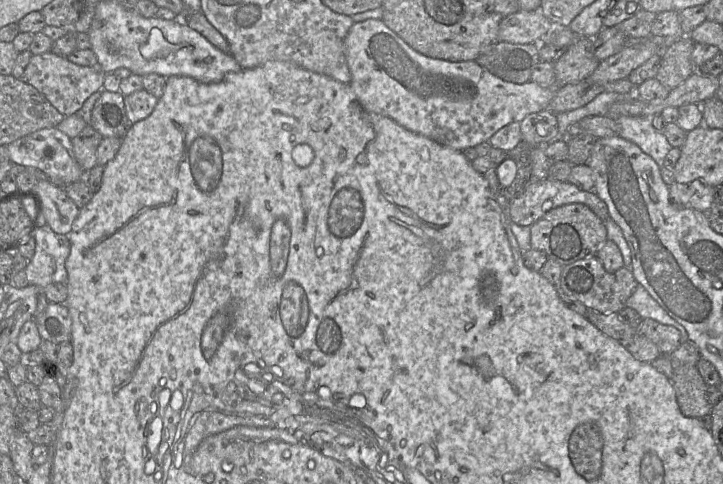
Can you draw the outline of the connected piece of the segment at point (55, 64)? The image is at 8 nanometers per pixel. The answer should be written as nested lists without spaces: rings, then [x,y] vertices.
[[[52,51],[31,56],[22,80],[36,88],[65,117],[76,114],[95,92],[104,91],[105,73],[99,67],[80,66]]]

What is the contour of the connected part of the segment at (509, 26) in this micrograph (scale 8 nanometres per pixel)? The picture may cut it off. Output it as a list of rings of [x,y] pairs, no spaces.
[[[540,9],[519,10],[502,19],[498,29],[498,41],[514,44],[539,43],[552,29],[553,24]]]

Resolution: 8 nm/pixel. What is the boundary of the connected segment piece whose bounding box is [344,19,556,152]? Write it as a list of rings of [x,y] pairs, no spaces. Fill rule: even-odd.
[[[367,19],[358,23],[353,23],[345,38],[344,49],[347,64],[351,73],[351,82],[349,85],[356,95],[359,103],[366,111],[389,117],[411,132],[420,134],[437,142],[440,145],[461,152],[467,148],[476,147],[483,142],[488,142],[498,130],[510,123],[520,123],[529,114],[547,110],[548,105],[556,91],[556,88],[543,87],[532,81],[524,84],[514,84],[503,81],[491,74],[485,68],[482,68],[474,60],[450,62],[427,57],[411,48],[403,39],[401,39],[395,32],[387,27],[387,25],[381,19]]]

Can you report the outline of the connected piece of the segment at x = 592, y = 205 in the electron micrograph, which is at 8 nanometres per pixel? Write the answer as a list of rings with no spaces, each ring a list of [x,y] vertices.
[[[531,179],[520,195],[508,203],[510,220],[519,226],[531,226],[547,212],[557,207],[580,203],[589,207],[602,221],[610,218],[606,204],[594,191],[583,191],[569,182],[559,182],[550,179]]]

